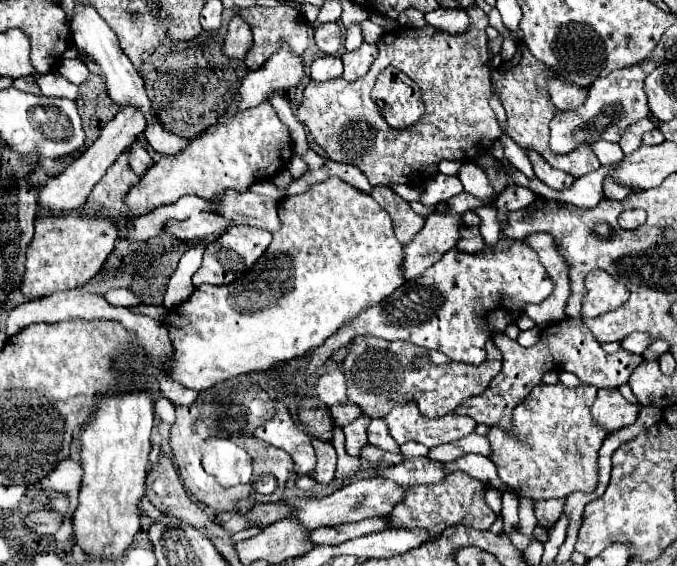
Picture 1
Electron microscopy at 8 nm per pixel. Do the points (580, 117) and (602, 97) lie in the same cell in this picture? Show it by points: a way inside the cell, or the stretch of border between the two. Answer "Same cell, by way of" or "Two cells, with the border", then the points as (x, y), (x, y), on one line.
Same cell, by way of (593, 108)

